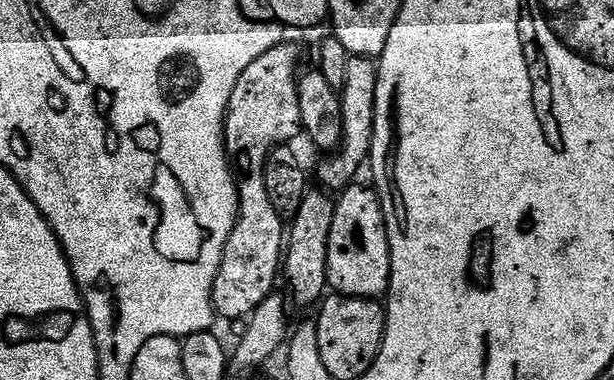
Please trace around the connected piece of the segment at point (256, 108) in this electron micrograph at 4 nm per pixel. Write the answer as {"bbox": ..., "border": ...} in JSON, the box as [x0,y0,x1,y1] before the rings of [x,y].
{"bbox":[210,39,302,318],"border":[[[284,39],[278,45],[268,47],[264,55],[256,55],[244,71],[240,71],[240,79],[236,79],[236,87],[232,87],[232,95],[228,95],[226,118],[222,121],[222,144],[226,146],[226,160],[230,162],[230,172],[234,174],[234,186],[238,196],[238,214],[234,216],[234,226],[224,243],[224,251],[220,255],[220,267],[214,276],[210,288],[210,304],[219,318],[245,318],[275,288],[274,276],[279,276],[280,262],[284,256],[284,218],[272,207],[272,199],[268,199],[268,191],[264,191],[264,159],[268,151],[278,145],[293,142],[293,137],[302,128],[299,100],[297,98],[298,49]]]}

